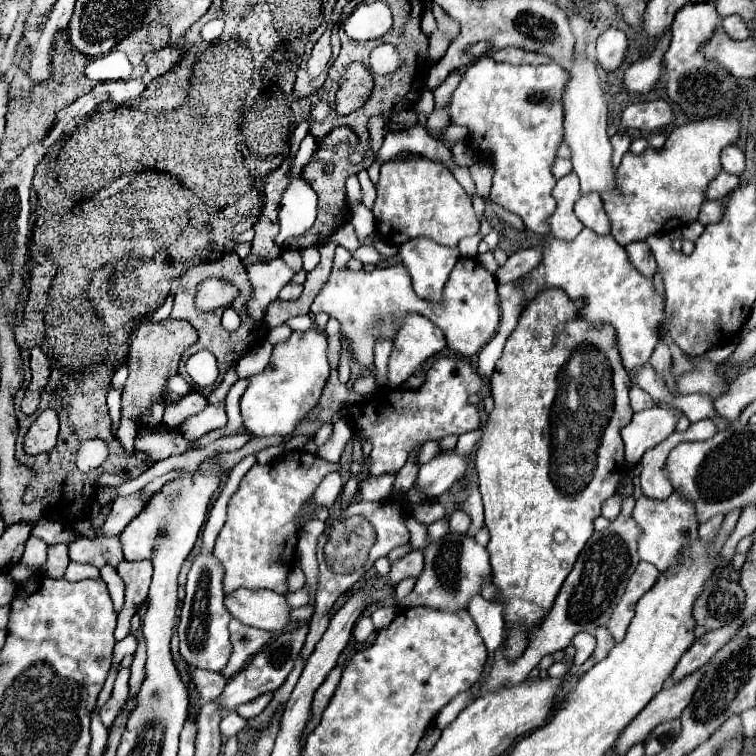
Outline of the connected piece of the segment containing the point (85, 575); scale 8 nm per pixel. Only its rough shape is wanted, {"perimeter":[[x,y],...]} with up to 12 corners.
{"perimeter":[[70,563],[64,579],[98,579],[98,567]]}

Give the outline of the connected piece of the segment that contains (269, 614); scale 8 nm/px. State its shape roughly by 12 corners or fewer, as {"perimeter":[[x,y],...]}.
{"perimeter":[[236,589],[224,605],[234,619],[278,633],[290,623],[286,597]]}

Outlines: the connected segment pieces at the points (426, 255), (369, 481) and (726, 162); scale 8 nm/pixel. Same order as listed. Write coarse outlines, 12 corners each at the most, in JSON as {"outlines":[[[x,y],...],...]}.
{"outlines":[[[426,237],[400,245],[398,255],[422,299],[440,299],[456,247]],[[368,475],[360,481],[366,501],[390,497],[394,475]],[[736,145],[722,151],[722,169],[736,177],[744,173],[744,153]]]}

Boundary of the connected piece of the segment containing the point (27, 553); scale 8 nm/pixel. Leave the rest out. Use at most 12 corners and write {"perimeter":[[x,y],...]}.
{"perimeter":[[38,537],[26,541],[22,563],[42,569],[48,545]]}

